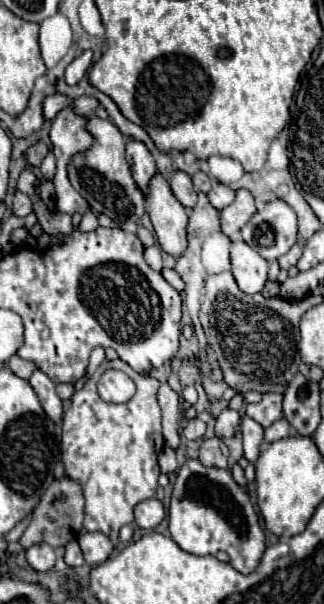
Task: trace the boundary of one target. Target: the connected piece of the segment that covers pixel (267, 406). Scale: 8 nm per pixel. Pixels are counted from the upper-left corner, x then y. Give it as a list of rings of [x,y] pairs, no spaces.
[[[265,393],[263,401],[257,405],[247,405],[247,415],[255,419],[261,427],[271,427],[271,423],[285,419],[282,409],[283,395],[277,393]]]

